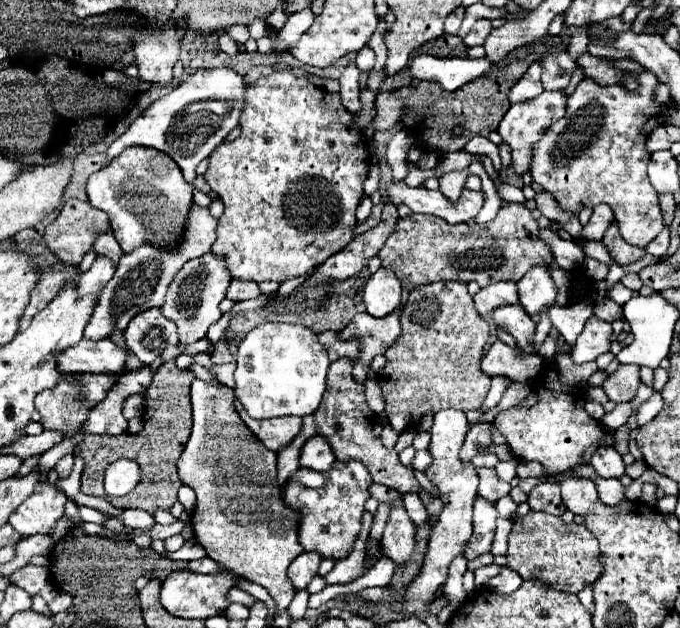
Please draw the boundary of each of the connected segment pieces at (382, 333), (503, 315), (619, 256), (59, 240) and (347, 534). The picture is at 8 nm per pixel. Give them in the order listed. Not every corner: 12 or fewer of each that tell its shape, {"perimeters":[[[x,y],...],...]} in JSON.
{"perimeters":[[[401,307],[385,319],[357,313],[341,339],[363,339],[353,377],[364,384],[371,359],[401,335]],[[519,303],[497,307],[493,319],[529,351],[535,323]],[[617,223],[607,229],[603,243],[617,265],[641,259],[647,251],[629,245]],[[65,201],[45,229],[61,261],[79,265],[97,237],[111,231],[105,211]],[[359,461],[299,469],[285,505],[305,551],[343,559],[373,483]]]}

